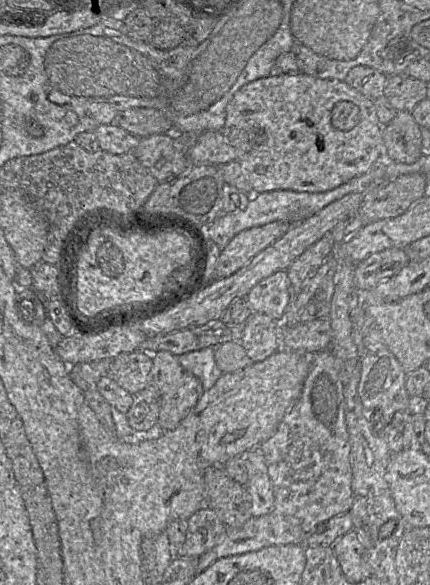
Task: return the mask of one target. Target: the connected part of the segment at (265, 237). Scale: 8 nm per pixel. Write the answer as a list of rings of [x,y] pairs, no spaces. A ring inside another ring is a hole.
[[[275,221],[238,233],[220,252],[214,270],[214,280],[231,276],[254,256],[280,238],[291,224]]]

